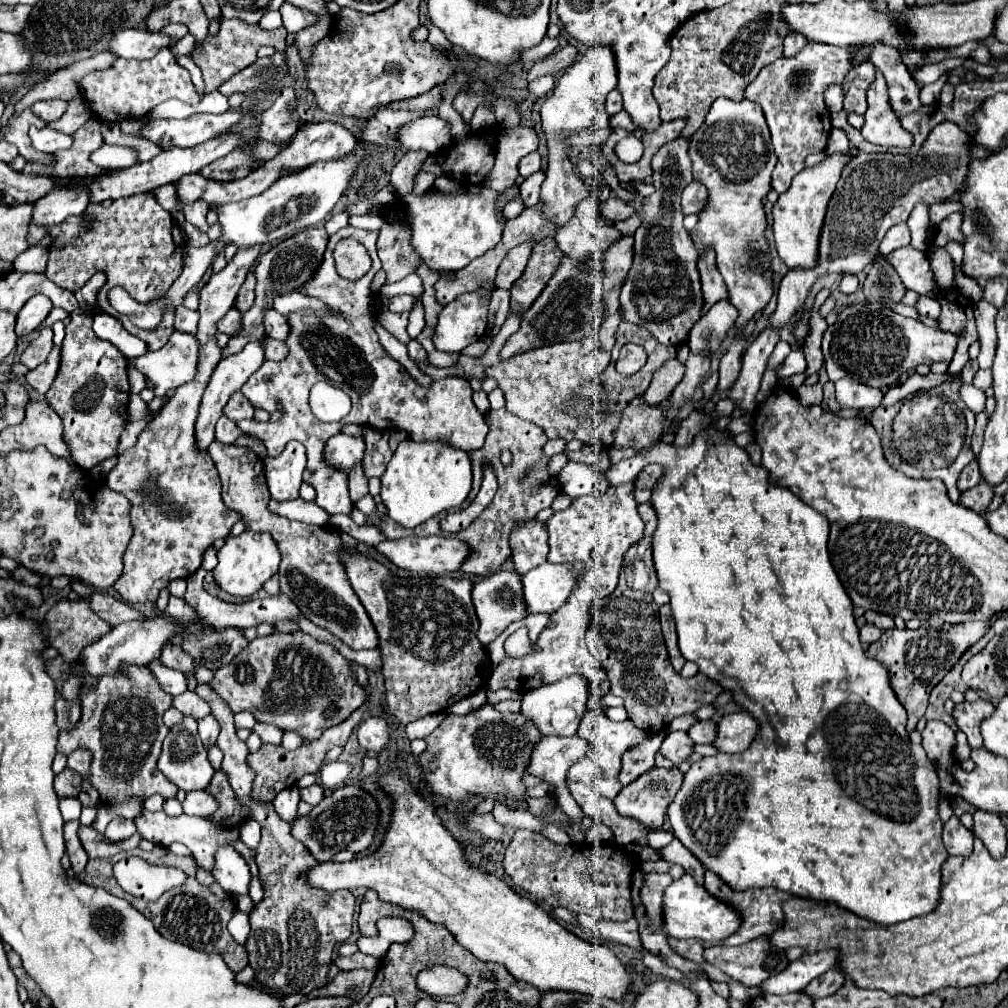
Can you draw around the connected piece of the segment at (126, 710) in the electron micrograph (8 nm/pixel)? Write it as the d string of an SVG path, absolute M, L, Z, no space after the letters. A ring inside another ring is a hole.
M129 667L127 677L89 679L81 689L81 719L73 731L59 733L57 753L69 757L77 747L85 747L93 755L87 781L99 791L101 803L107 807L117 807L131 797L145 801L155 793L171 799L177 795L177 787L157 769L161 745L169 733L163 723L163 713L169 707L173 707L173 697L161 691L145 667Z

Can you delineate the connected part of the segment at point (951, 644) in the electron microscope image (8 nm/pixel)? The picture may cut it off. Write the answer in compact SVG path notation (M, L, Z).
M967 621L967 623L955 625L949 631L941 631L931 625L921 625L917 631L889 629L889 631L883 631L879 641L869 645L865 655L869 655L871 659L877 659L883 667L887 667L889 683L891 683L899 703L905 707L905 711L909 715L909 719L907 719L909 733L915 731L917 721L925 715L931 689L957 663L961 653L987 633L987 629L989 629L989 625L985 621Z

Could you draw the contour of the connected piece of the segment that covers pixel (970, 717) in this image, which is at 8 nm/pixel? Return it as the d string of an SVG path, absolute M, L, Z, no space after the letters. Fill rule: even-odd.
M975 701L975 703L963 703L955 707L955 723L957 727L967 735L967 741L971 747L981 747L981 719L987 719L993 713L993 703L989 701Z

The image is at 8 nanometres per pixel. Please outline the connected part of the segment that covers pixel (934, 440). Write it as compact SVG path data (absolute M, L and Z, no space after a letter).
M951 381L929 391L907 395L891 407L877 407L871 417L871 425L881 437L885 459L897 469L907 469L907 465L911 465L913 469L919 469L925 479L941 479L947 485L953 503L959 503L961 497L961 491L957 489L959 473L975 459L967 443L967 417L971 417L971 413L967 407L957 409L955 403L961 401L959 387L959 381Z

